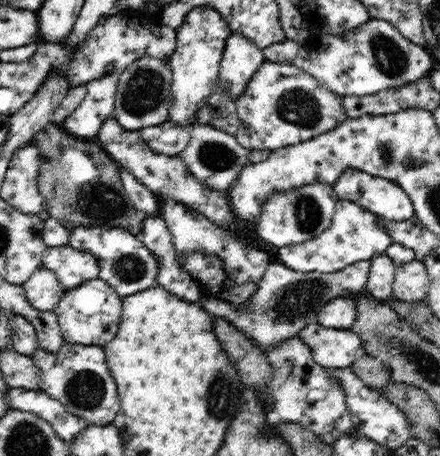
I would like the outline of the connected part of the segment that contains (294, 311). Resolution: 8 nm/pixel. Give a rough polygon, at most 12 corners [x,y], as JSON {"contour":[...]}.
{"contour":[[272,260],[242,309],[203,295],[263,349],[319,322],[331,299],[365,293],[370,260],[334,273]]}

